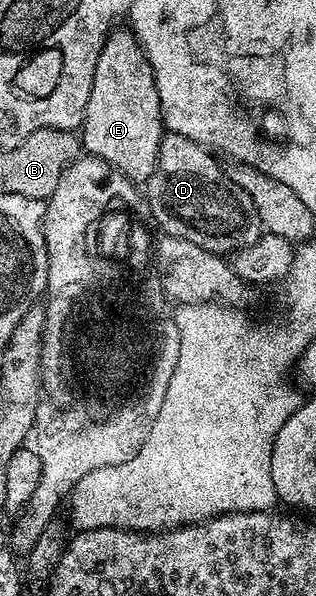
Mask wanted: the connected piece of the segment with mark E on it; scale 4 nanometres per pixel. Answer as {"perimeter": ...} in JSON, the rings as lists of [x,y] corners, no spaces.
{"perimeter":[[[111,31],[100,50],[100,58],[96,64],[96,74],[92,82],[92,94],[86,107],[86,118],[80,129],[83,149],[91,155],[108,161],[113,168],[124,173],[130,181],[146,182],[158,167],[158,151],[163,135],[162,103],[156,88],[154,67],[150,65],[150,59],[147,58],[142,43],[138,41],[133,31]]]}

